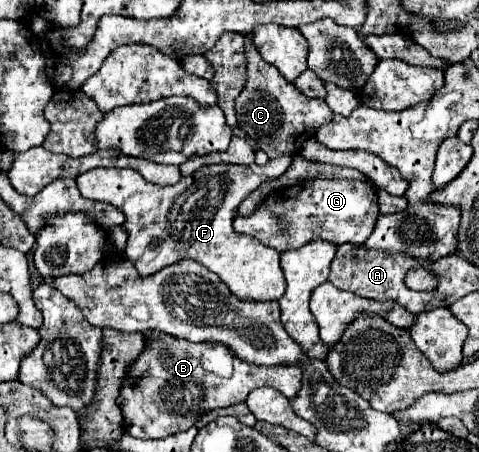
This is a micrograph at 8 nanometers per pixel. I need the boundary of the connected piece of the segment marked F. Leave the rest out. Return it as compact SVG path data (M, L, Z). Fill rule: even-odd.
M296 153L280 155L266 165L252 163L246 167L206 165L170 187L152 185L134 169L90 169L78 175L76 183L86 199L112 203L126 215L122 223L128 233L124 253L142 277L150 277L182 259L192 259L216 273L240 301L278 301L286 291L280 253L250 235L236 233L232 219L240 201L260 183L280 177L294 157Z

